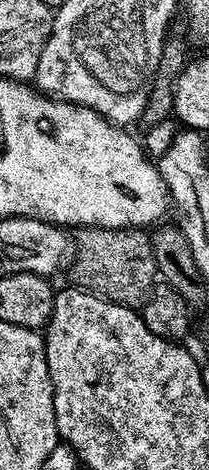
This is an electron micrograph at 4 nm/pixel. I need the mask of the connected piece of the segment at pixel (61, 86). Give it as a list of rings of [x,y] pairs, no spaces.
[[[63,21],[53,23],[49,39],[41,51],[41,59],[37,59],[33,85],[44,97],[87,107],[112,125],[120,127],[131,127],[134,121],[138,122],[142,118],[151,90],[150,85],[139,85],[139,89],[131,89],[131,93],[115,93],[115,89],[107,89],[107,85],[103,85],[103,81],[99,81],[99,77],[91,73],[91,65],[75,57],[75,33],[71,33],[71,29],[63,25]]]

